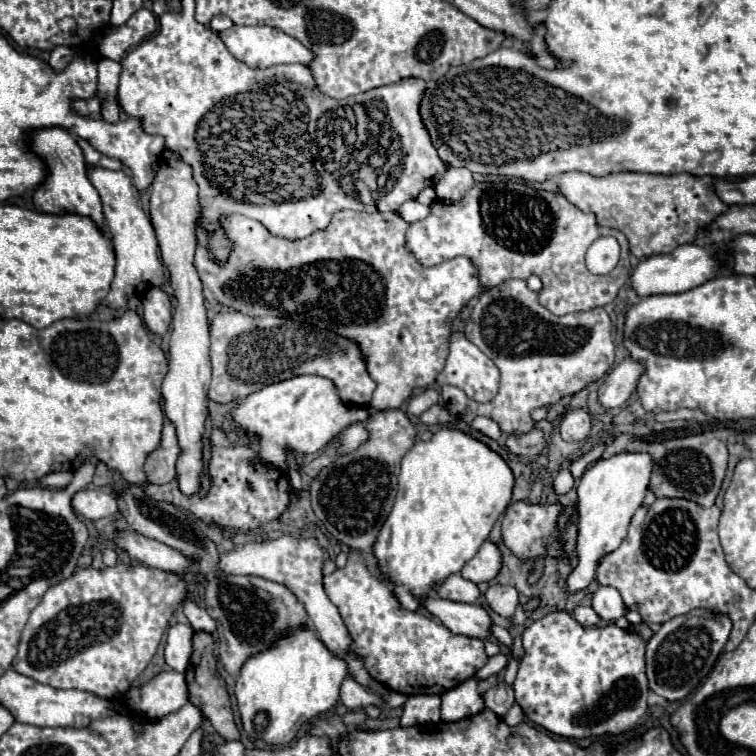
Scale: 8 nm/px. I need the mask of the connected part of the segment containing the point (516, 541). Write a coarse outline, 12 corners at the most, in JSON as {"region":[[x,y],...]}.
{"region":[[556,503],[508,505],[502,541],[522,561],[570,563]]}

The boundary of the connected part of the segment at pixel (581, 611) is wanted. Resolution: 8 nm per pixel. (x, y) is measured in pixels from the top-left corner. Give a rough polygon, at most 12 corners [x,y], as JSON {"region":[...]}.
{"region":[[588,605],[574,609],[574,619],[584,627],[600,623],[596,611]]}

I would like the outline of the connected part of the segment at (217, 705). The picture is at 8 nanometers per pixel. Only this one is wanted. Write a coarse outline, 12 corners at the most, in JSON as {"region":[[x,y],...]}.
{"region":[[194,633],[188,699],[228,741],[240,739],[214,641]]}

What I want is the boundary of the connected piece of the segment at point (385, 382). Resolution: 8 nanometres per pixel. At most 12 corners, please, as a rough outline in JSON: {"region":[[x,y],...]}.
{"region":[[398,213],[306,239],[222,215],[206,301],[354,341],[400,407],[444,369],[482,293],[468,257],[422,267]]}

